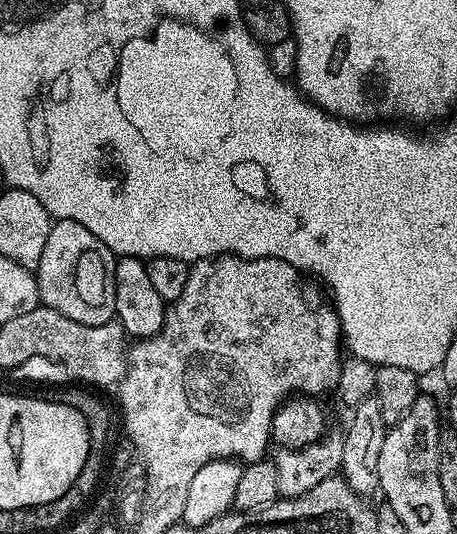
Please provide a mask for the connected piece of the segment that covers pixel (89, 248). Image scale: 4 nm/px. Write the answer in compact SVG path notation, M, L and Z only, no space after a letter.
M65 218L53 221L50 228L50 236L46 236L46 248L42 252L42 260L35 268L36 286L40 289L40 302L45 306L54 308L58 312L62 312L62 316L70 316L70 320L78 320L78 324L90 324L91 326L101 326L107 322L113 321L116 313L116 297L114 296L114 272L116 271L117 255L110 252L110 248L106 248L106 244L102 244L102 240L98 240L98 236L94 236L94 232L90 232L86 228L82 228L82 224L74 224L74 220L66 220Z

